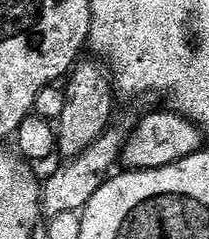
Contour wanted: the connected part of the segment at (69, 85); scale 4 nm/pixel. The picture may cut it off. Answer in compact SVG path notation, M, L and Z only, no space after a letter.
M82 60L74 65L63 85L67 107L63 107L63 115L56 121L55 128L57 153L65 159L85 151L95 139L105 134L105 130L110 128L112 122L109 120L113 117L115 86L108 68L100 60L92 60Z

